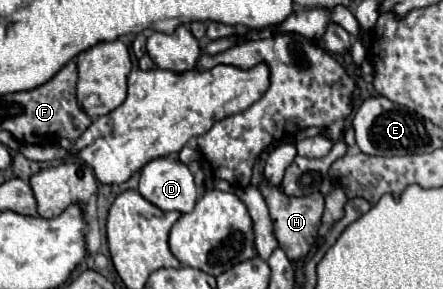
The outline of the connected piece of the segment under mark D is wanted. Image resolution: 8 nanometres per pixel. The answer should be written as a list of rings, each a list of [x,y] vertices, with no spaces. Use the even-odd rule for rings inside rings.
[[[154,158],[142,168],[138,192],[160,210],[192,212],[198,200],[194,176],[178,158]]]

